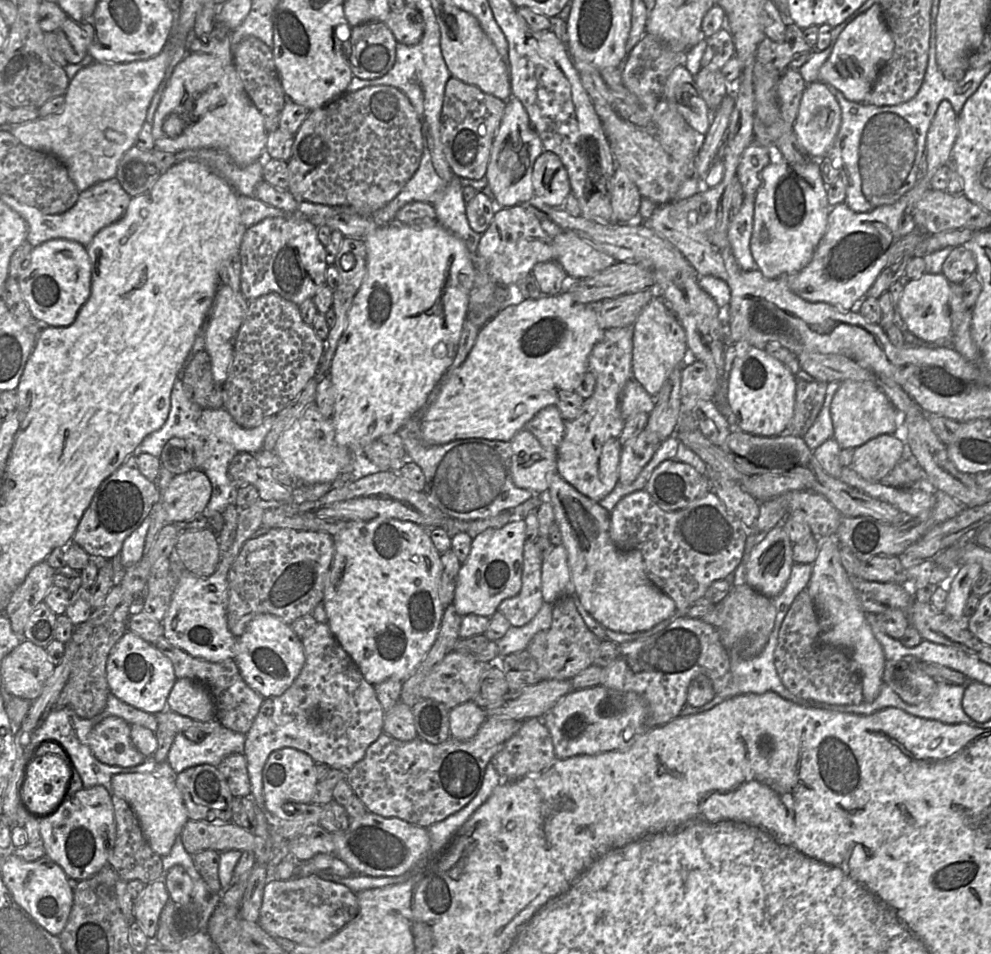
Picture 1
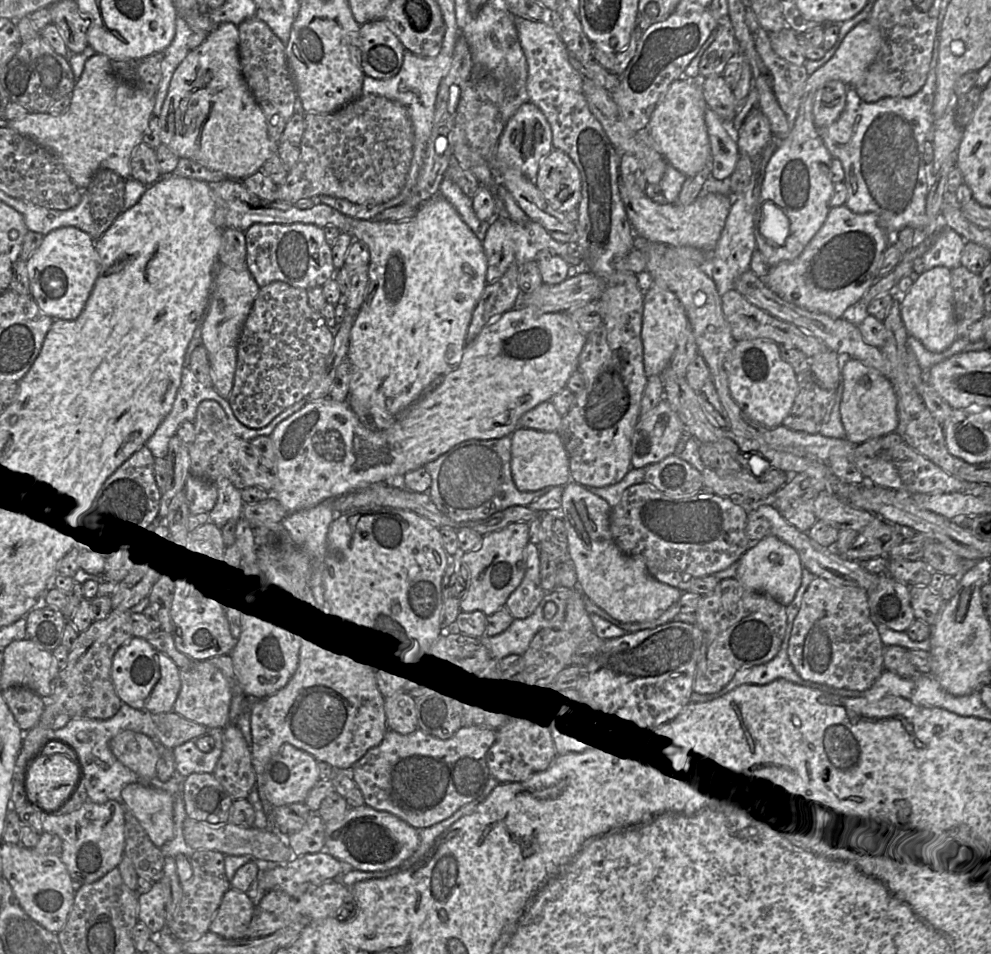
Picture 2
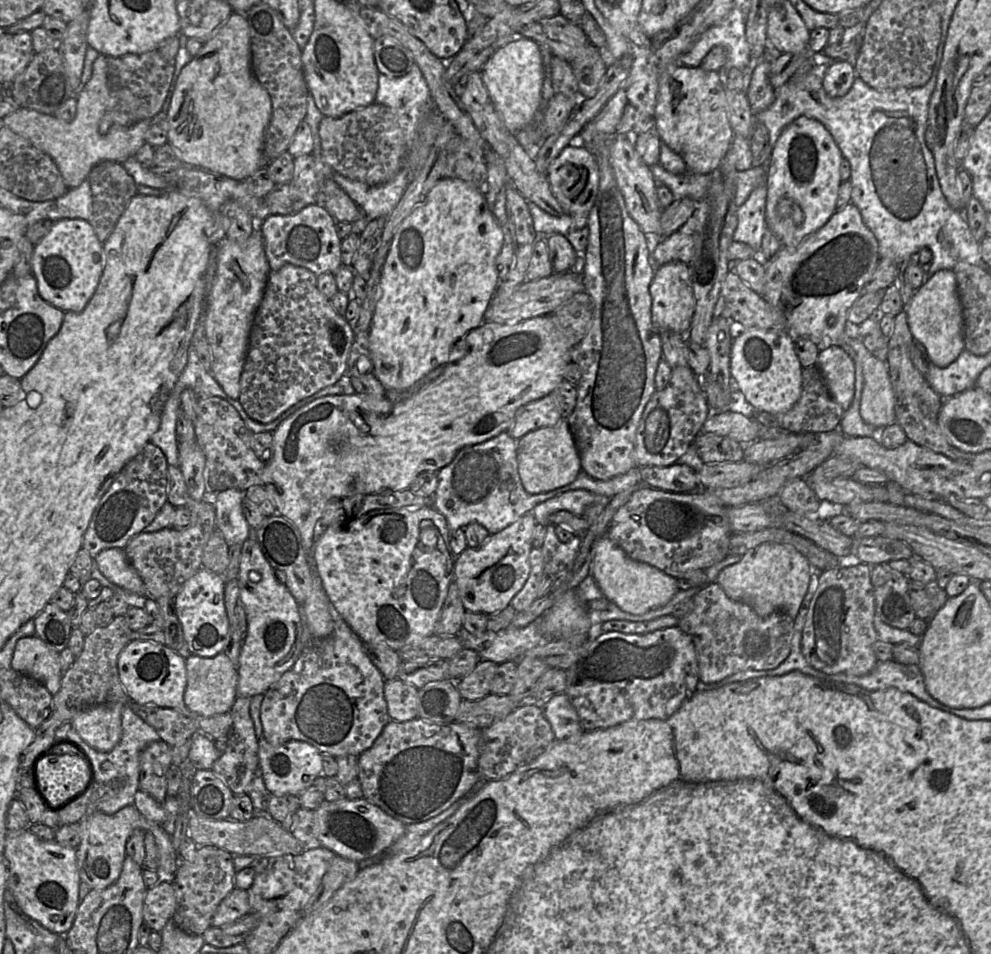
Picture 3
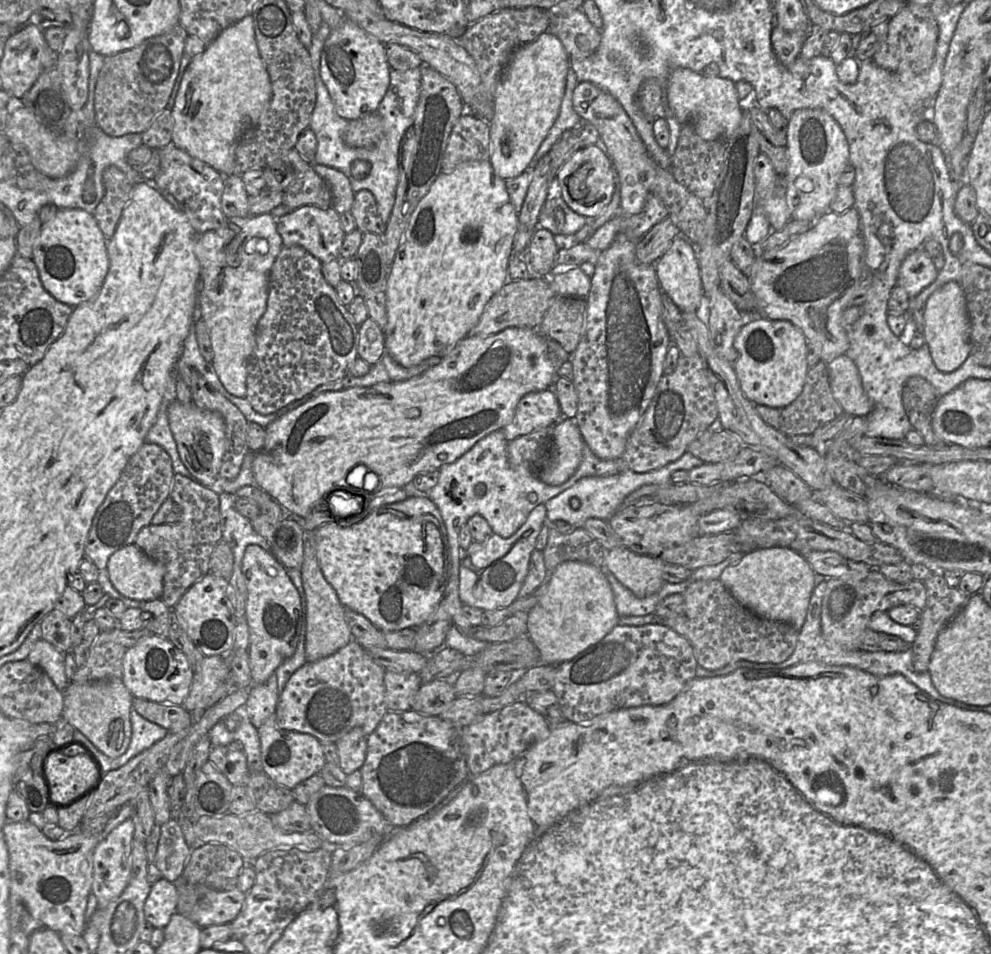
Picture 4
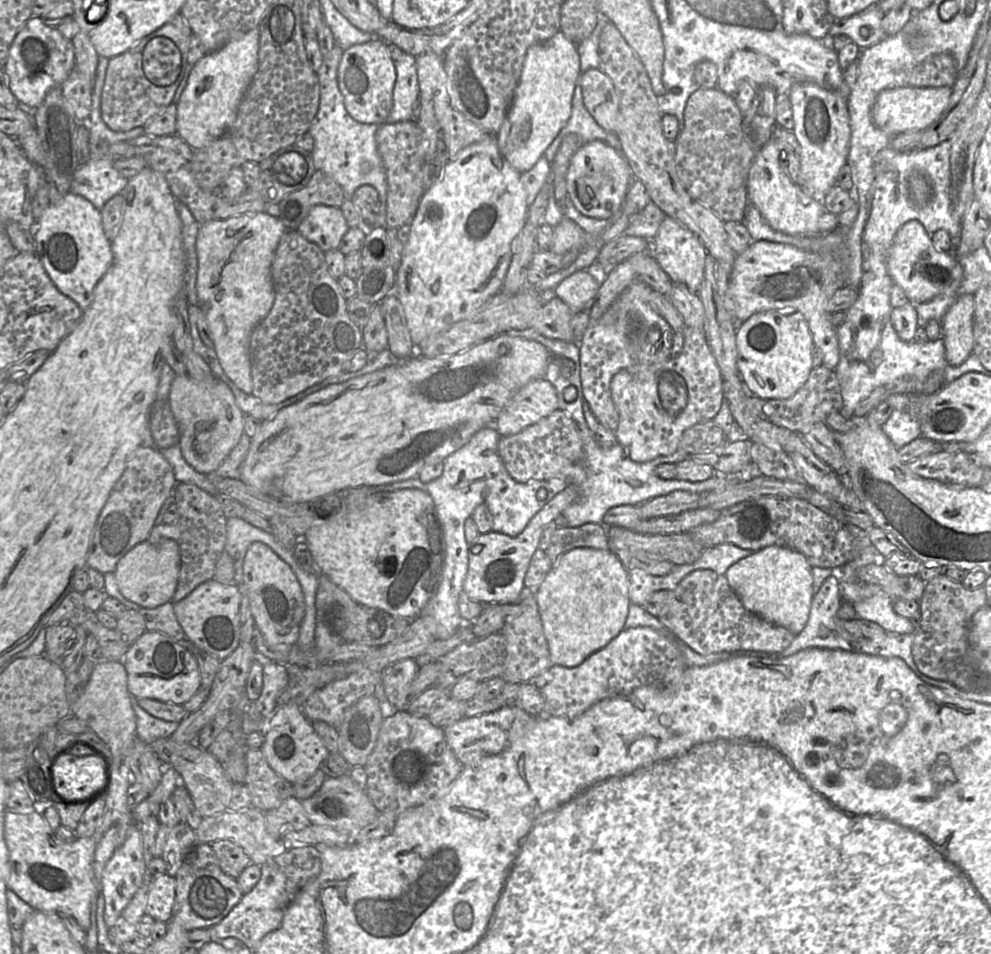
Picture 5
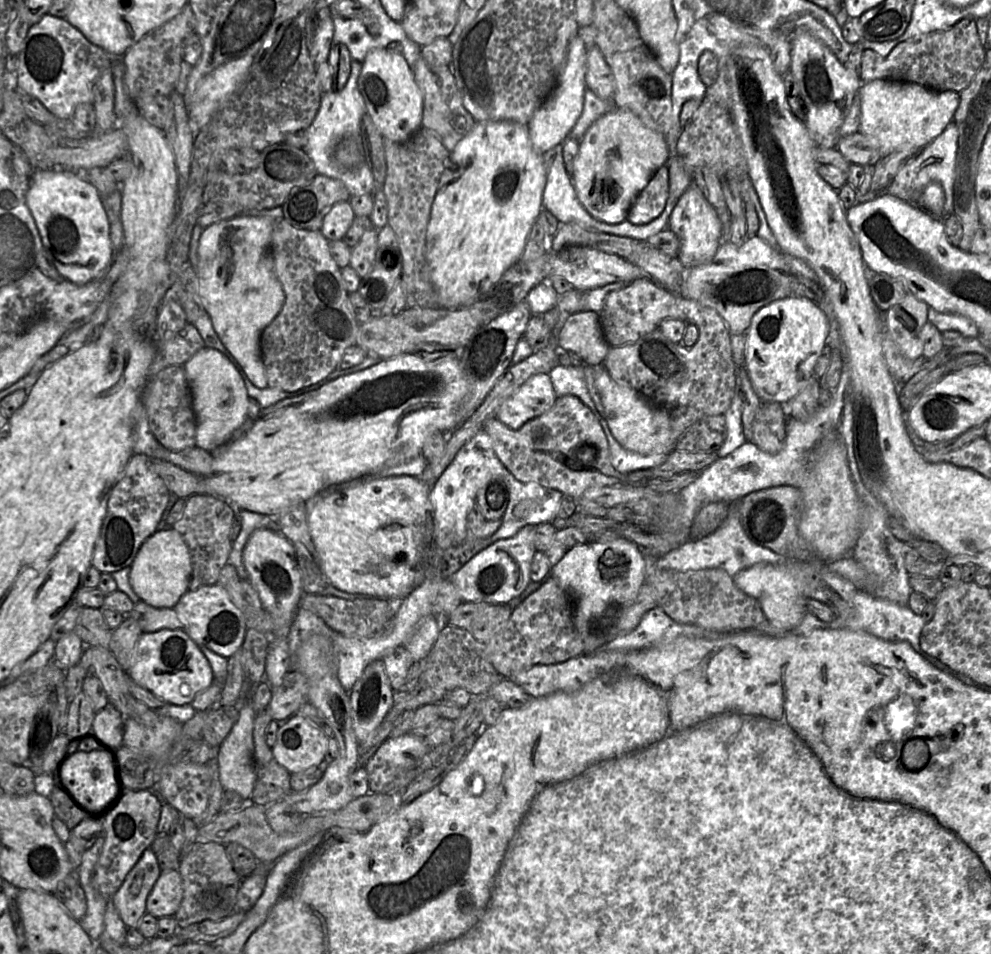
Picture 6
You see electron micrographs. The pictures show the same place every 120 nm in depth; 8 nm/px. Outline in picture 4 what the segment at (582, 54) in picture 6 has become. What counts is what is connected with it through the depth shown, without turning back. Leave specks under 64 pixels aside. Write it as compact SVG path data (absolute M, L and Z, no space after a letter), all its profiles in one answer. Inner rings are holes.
M551 32L542 33L513 52L498 83L494 115L489 122L490 163L500 178L516 178L534 162L538 148L559 114L570 61L561 40Z

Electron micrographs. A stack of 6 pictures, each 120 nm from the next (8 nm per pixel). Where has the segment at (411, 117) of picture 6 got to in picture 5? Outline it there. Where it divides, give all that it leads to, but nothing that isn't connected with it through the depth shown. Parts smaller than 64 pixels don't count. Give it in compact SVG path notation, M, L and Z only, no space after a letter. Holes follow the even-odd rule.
M376 38L344 50L337 68L337 80L345 108L352 118L363 123L386 123L393 107L396 83L395 61L386 42Z

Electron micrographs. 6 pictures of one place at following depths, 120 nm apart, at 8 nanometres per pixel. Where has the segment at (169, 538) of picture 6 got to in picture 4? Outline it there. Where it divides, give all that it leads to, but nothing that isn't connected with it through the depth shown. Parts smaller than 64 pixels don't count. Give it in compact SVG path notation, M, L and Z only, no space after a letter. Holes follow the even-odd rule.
M131 544L116 551L108 560L107 571L114 588L127 598L138 601L161 599L164 566L149 558L138 546Z

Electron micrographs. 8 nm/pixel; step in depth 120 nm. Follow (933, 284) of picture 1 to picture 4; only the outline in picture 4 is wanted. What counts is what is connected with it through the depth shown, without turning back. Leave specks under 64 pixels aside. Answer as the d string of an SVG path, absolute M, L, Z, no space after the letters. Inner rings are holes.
M956 281L945 283L929 296L923 310L925 324L922 334L935 366L942 372L958 369L971 354L970 318L962 286Z

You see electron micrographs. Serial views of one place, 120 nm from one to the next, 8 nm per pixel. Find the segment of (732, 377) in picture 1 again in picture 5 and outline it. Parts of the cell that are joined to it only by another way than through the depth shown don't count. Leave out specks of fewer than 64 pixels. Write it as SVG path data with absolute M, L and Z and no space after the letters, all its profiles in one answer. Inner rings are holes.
M769 310L753 315L737 334L737 365L746 390L763 400L790 398L805 384L813 369L813 347L809 325L800 313Z

